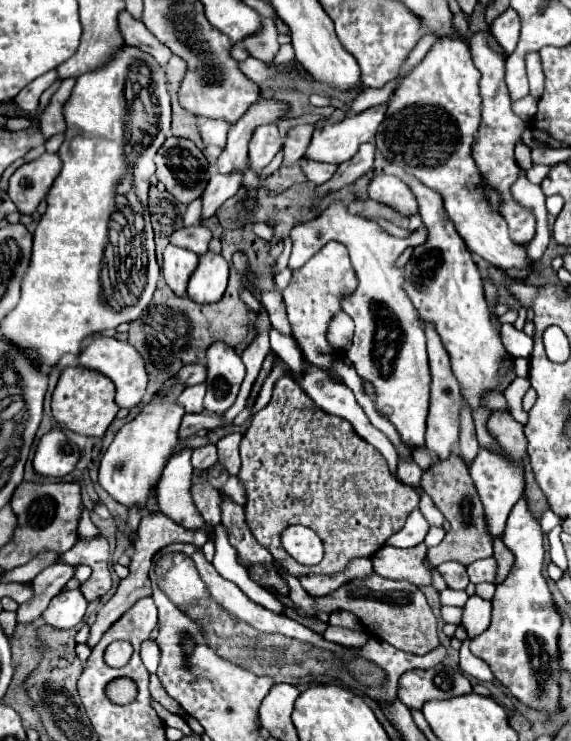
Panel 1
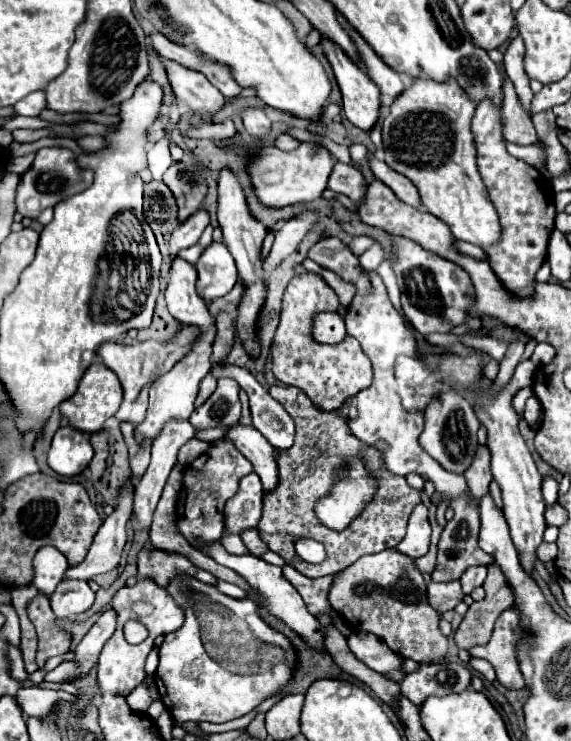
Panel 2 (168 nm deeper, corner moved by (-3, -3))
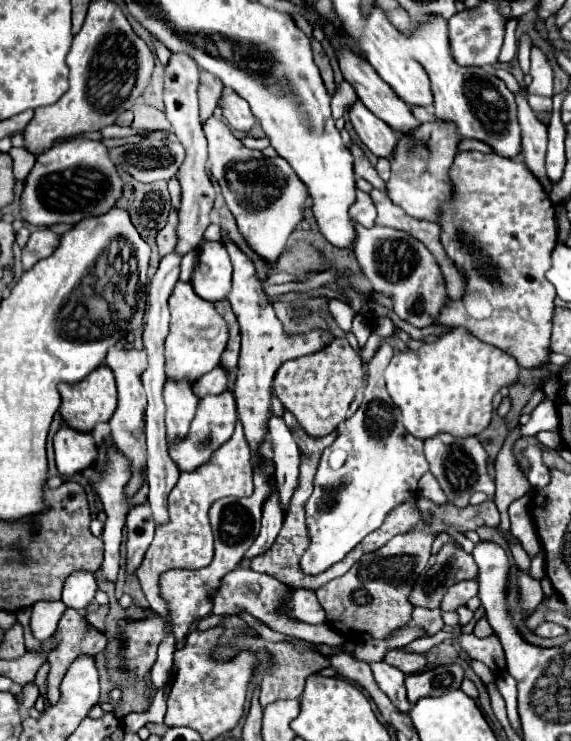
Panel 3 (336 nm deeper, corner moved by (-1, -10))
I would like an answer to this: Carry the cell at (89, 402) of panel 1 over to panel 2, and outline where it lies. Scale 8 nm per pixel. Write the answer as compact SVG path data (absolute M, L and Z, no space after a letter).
M92 363L82 375L76 393L60 403L60 413L70 427L82 433L100 433L104 429L104 421L118 411L120 403L122 403L122 387L118 377L102 363Z

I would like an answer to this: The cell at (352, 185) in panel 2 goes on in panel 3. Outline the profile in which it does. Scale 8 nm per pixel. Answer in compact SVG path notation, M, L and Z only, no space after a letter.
M358 190L356 202L354 202L354 208L350 208L350 214L354 216L354 220L358 220L358 224L372 228L374 220L376 220L376 206L374 206L370 194Z

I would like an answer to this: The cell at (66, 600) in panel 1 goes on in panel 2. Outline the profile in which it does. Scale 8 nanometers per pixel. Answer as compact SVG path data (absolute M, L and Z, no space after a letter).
M62 581L50 599L52 611L58 619L82 615L92 607L92 603L94 591L86 581Z

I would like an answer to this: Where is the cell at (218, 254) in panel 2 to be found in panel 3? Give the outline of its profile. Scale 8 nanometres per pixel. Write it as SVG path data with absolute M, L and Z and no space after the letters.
M204 242L200 246L198 264L190 282L194 292L208 302L220 302L228 298L232 288L232 264L222 242Z

